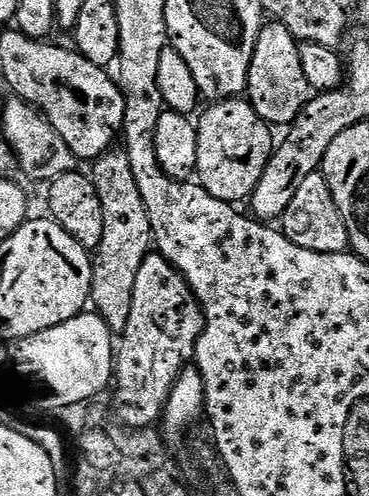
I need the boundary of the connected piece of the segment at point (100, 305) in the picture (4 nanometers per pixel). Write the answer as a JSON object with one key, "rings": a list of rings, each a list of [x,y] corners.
{"rings":[[[113,149],[101,155],[91,164],[90,178],[94,189],[98,189],[98,201],[102,201],[102,241],[94,252],[92,259],[92,298],[91,306],[95,314],[104,318],[106,325],[113,333],[123,333],[126,321],[130,321],[130,301],[134,301],[134,280],[138,278],[138,269],[142,261],[153,250],[150,217],[146,205],[142,205],[142,193],[138,193],[138,184],[134,173],[130,171],[130,157],[123,149]]]}

